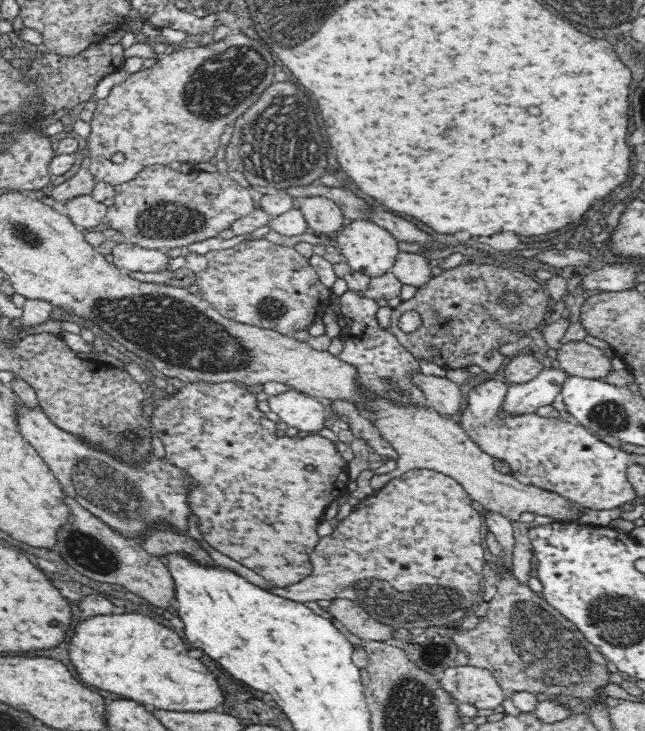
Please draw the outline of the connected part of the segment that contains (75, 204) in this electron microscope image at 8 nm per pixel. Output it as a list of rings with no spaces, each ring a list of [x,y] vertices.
[[[91,194],[72,196],[70,200],[57,207],[69,220],[81,230],[92,229],[102,223],[107,206],[93,199]]]

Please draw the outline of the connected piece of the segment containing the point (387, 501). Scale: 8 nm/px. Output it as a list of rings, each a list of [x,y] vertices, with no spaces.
[[[414,469],[399,477],[392,479],[386,486],[382,487],[379,491],[375,491],[368,497],[363,498],[356,506],[353,507],[350,515],[339,522],[339,525],[334,529],[333,533],[329,536],[322,537],[318,544],[313,548],[309,554],[313,570],[310,577],[302,579],[296,584],[292,584],[285,588],[272,588],[271,592],[282,598],[289,598],[296,602],[308,602],[308,600],[332,600],[332,598],[346,598],[352,599],[355,603],[360,604],[374,620],[379,623],[390,625],[394,629],[412,628],[412,627],[435,627],[443,626],[444,624],[451,624],[458,622],[466,614],[466,610],[470,610],[473,603],[480,604],[479,599],[483,599],[484,589],[484,566],[490,564],[490,568],[494,572],[499,572],[497,567],[497,555],[490,554],[488,545],[484,540],[485,534],[488,530],[486,523],[483,519],[486,513],[486,508],[481,507],[481,511],[476,511],[472,507],[471,496],[464,490],[464,487],[450,476],[446,476],[435,470],[428,469]]]

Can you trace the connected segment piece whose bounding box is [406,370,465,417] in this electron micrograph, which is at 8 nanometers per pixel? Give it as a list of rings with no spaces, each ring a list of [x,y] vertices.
[[[421,371],[406,372],[410,380],[424,393],[426,404],[440,414],[457,417],[465,398],[459,386],[448,377],[428,376]]]

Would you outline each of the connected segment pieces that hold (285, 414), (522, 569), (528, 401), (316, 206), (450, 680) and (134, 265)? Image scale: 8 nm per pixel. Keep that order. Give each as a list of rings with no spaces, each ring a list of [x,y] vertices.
[[[290,390],[267,398],[272,412],[276,412],[287,426],[298,428],[301,434],[316,434],[324,428],[326,408],[316,399],[301,390]]]
[[[510,520],[510,522],[514,528],[513,574],[520,583],[528,584],[534,558],[533,546],[528,538],[529,525],[519,520]]]
[[[546,368],[534,380],[510,383],[504,401],[505,414],[536,412],[540,406],[553,404],[561,394],[562,384],[570,376],[561,368]]]
[[[323,196],[298,198],[298,208],[306,219],[308,227],[321,237],[343,228],[346,224],[344,213],[337,205],[337,201]]]
[[[458,665],[447,668],[438,680],[440,687],[454,700],[472,705],[477,710],[495,709],[507,696],[494,675],[482,667]]]
[[[130,242],[117,243],[111,254],[112,265],[126,272],[158,272],[169,260],[165,250],[142,248]]]

